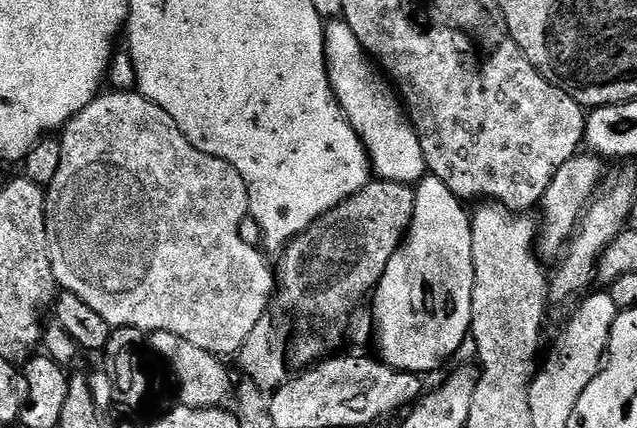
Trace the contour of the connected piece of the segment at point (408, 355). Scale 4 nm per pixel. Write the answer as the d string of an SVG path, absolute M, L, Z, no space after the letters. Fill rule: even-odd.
M427 175L425 179L417 185L414 193L416 198L416 210L414 217L410 223L410 229L406 231L406 238L401 246L396 250L396 254L392 254L392 262L388 262L388 266L382 275L382 281L372 293L372 301L374 300L374 312L372 311L372 320L376 325L376 344L382 347L380 359L384 364L391 364L393 368L399 368L405 372L417 372L419 374L427 374L433 368L438 368L445 362L449 356L454 356L462 348L462 343L467 343L470 336L470 323L472 322L472 286L474 285L474 271L472 270L472 226L470 225L471 213L468 211L467 205L459 200L457 196L452 194L452 190L448 190L448 186L444 186L444 182L440 182L440 178Z

